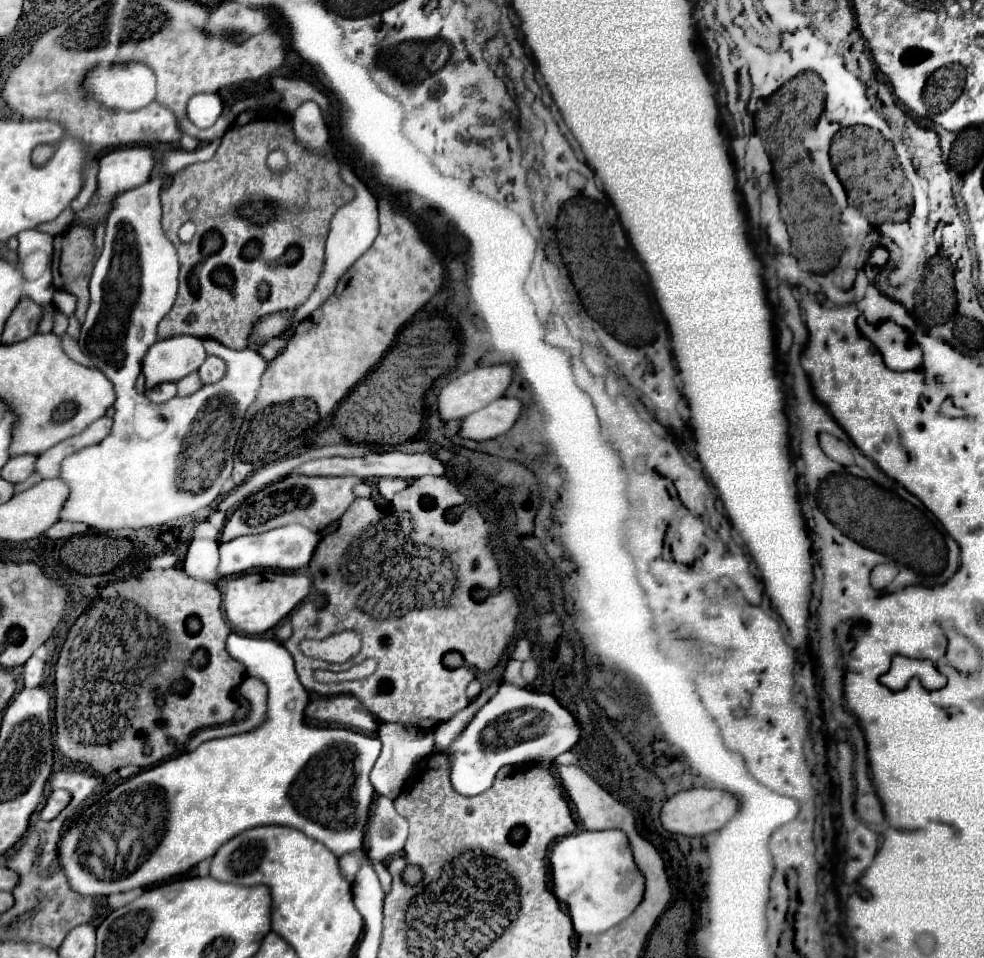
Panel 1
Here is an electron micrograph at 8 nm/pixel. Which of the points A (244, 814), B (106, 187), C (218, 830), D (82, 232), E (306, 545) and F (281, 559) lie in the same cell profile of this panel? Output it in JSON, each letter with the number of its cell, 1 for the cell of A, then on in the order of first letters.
{"A":1,"B":2,"C":1,"D":3,"E":4,"F":4}

